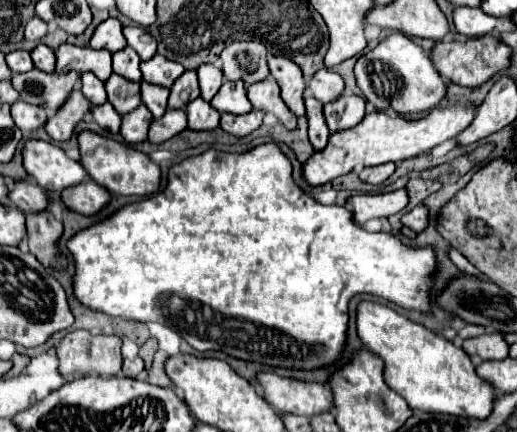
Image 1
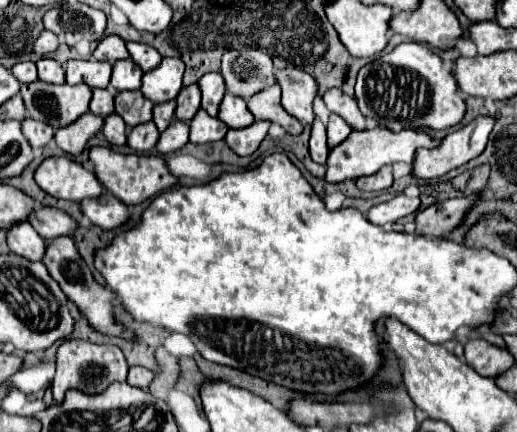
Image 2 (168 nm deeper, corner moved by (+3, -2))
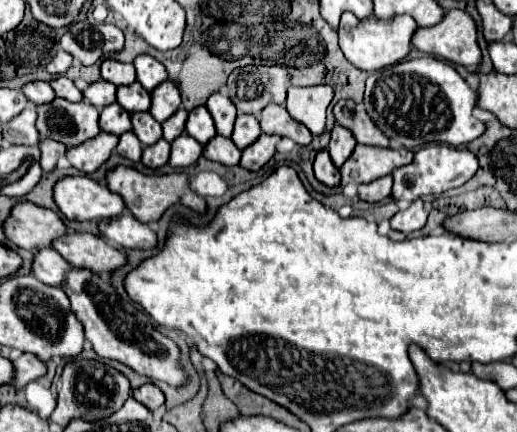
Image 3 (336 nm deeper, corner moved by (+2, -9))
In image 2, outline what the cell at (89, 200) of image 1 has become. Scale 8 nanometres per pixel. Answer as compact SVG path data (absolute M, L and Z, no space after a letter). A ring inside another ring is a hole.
M104 192L94 200L82 200L80 210L84 216L90 218L90 222L94 222L104 230L112 230L128 220L126 206L110 192Z

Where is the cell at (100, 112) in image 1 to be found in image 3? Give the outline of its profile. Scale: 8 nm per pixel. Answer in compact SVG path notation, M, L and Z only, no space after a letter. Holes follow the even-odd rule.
M123 133L119 137L119 145L117 145L117 153L129 161L141 161L141 153L143 153L143 143L139 149L139 139L135 139L135 133Z

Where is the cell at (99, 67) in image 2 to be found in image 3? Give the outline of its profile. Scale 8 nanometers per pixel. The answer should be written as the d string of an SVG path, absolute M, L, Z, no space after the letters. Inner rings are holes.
M99 79L99 81L95 81L93 85L89 85L89 87L83 91L83 95L85 95L85 99L91 101L97 109L103 109L105 105L111 105L111 103L117 101L117 99L115 99L115 91L117 91L117 87L115 87L113 83L107 83L107 81Z

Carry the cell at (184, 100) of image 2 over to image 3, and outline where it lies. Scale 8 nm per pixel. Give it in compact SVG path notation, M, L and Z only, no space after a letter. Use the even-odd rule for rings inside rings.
M197 107L189 113L189 119L187 119L187 133L197 139L201 145L209 143L217 131L215 131L215 123L211 119L211 113L207 111L207 107Z

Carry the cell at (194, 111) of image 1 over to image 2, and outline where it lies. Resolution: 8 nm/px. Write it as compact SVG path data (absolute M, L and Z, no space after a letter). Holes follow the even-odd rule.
M202 108L198 110L198 114L194 116L194 120L190 120L190 142L196 144L204 144L204 142L216 142L222 140L226 134L226 124L222 124L222 120L206 114Z

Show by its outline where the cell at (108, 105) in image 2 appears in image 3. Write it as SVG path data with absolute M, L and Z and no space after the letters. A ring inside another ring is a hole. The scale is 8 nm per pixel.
M119 103L103 107L99 123L105 133L123 135L123 133L131 131L131 115L127 111L123 111L123 107L119 107Z

